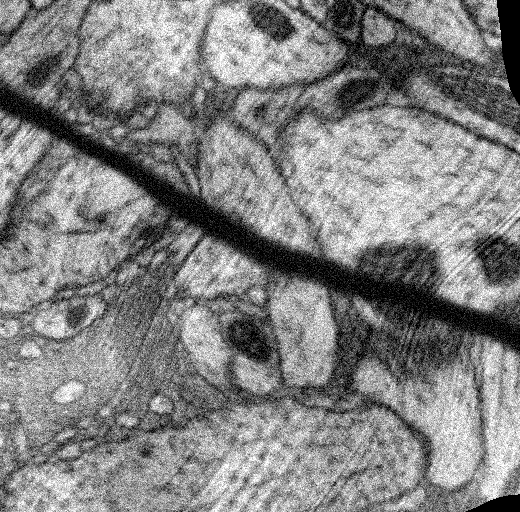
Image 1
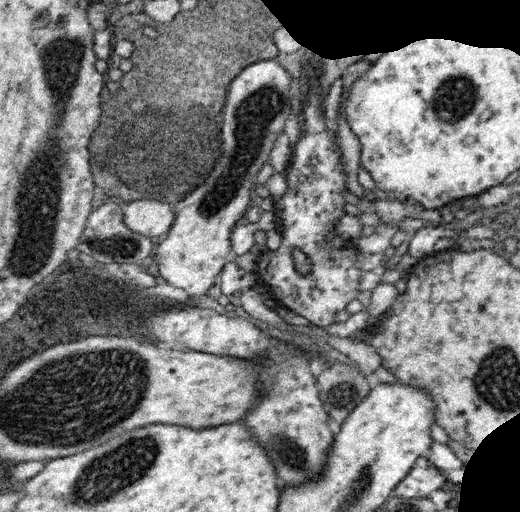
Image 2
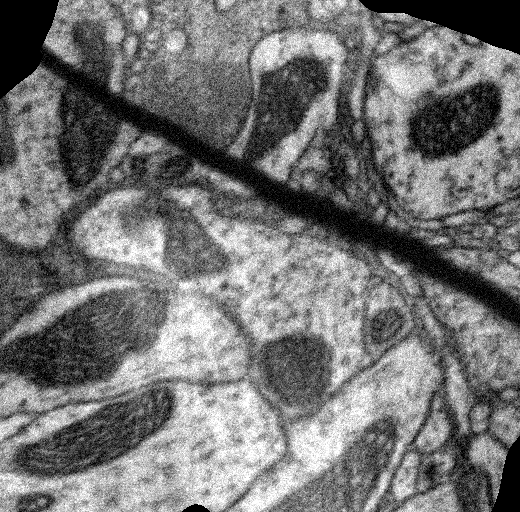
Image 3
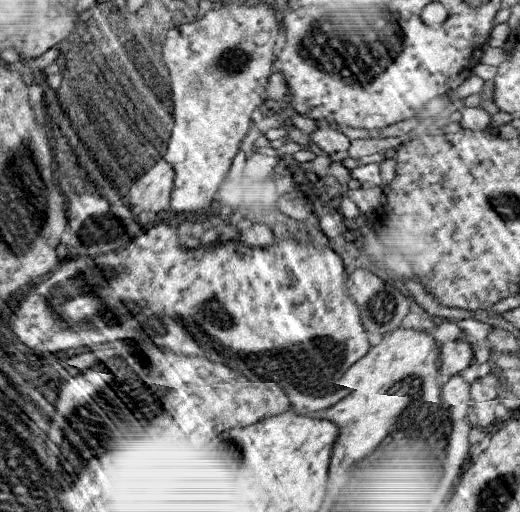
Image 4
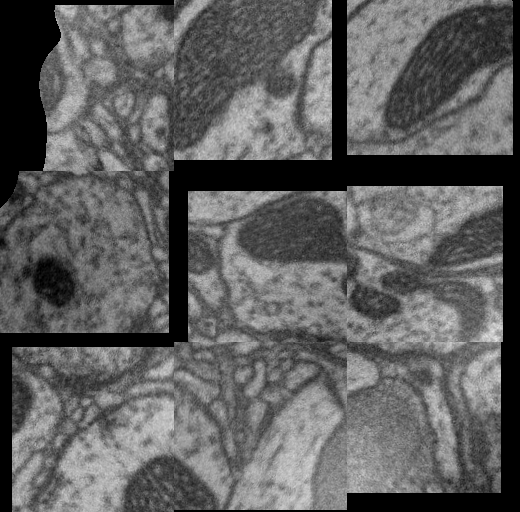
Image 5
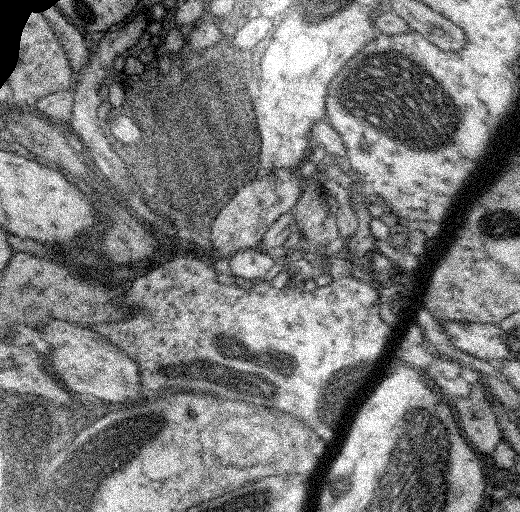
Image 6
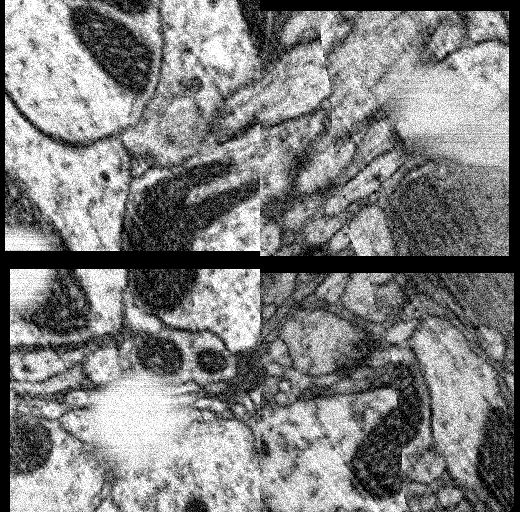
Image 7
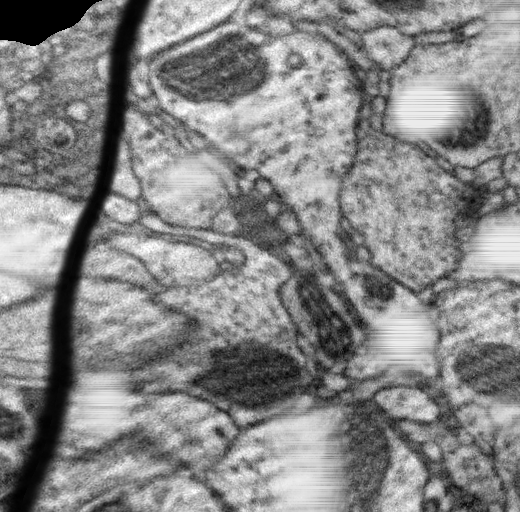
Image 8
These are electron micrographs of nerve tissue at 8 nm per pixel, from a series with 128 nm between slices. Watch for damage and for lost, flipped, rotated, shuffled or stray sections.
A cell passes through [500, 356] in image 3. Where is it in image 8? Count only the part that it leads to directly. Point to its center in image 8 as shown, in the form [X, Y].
[401, 204]

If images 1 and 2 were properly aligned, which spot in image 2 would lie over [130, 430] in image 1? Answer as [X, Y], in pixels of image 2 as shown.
[110, 109]

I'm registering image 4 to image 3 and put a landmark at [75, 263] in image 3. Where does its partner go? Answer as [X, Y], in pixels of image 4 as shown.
[55, 346]

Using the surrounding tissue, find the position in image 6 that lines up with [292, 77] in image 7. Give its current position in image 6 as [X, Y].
[120, 384]

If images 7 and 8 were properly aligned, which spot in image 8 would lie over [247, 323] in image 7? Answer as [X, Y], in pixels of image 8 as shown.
[251, 272]

